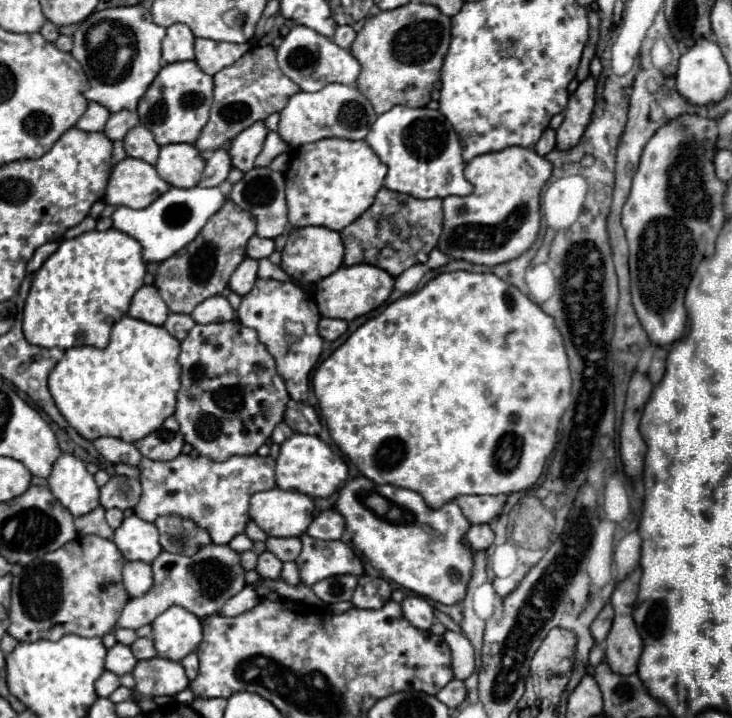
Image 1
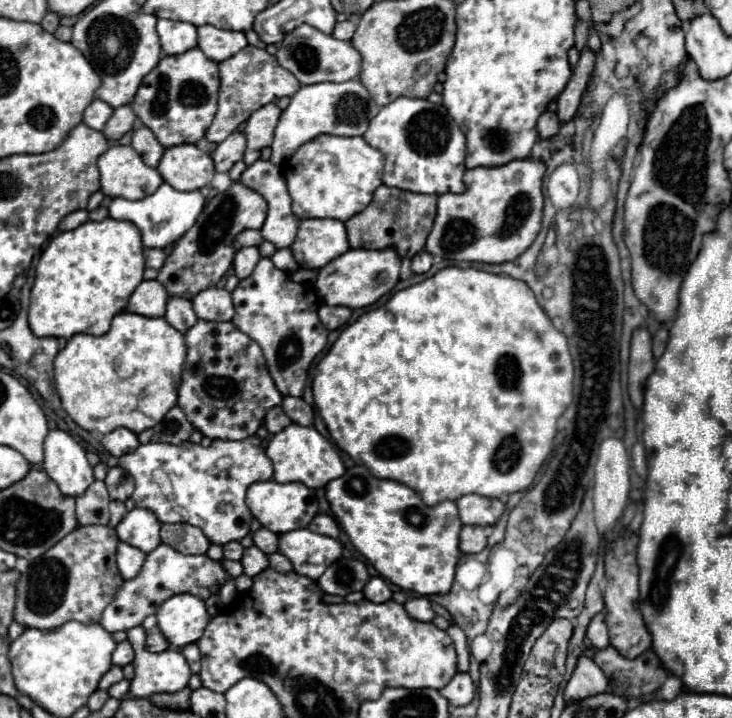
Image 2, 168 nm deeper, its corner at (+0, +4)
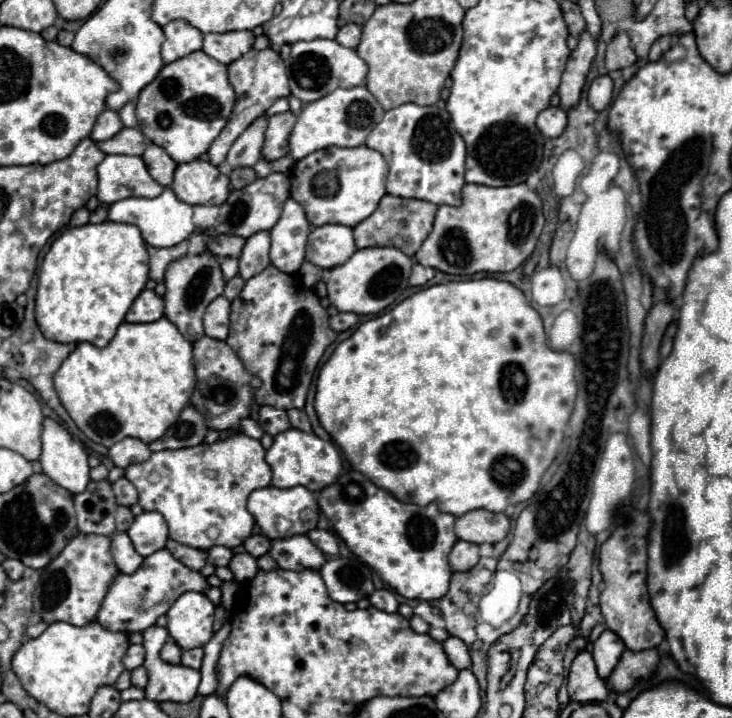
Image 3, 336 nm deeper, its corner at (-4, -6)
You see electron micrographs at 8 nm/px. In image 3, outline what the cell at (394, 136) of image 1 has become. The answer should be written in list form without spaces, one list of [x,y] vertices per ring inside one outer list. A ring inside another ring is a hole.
[[[403,104],[385,112],[385,118],[371,130],[367,138],[367,146],[381,152],[389,164],[387,176],[387,194],[401,198],[419,198],[433,202],[437,206],[461,204],[461,188],[465,184],[465,144],[463,138],[451,130],[449,112],[439,110],[437,106],[419,106],[419,104]]]

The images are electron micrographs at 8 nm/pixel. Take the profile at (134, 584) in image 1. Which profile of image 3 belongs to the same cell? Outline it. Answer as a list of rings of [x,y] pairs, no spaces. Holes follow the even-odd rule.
[[[115,532],[111,536],[111,554],[121,572],[135,572],[139,564],[143,564],[143,556],[139,556],[125,532]]]

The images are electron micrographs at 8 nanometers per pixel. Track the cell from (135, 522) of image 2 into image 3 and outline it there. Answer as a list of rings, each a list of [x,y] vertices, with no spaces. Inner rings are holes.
[[[143,512],[127,530],[135,550],[145,558],[157,552],[167,542],[167,524],[159,512]]]

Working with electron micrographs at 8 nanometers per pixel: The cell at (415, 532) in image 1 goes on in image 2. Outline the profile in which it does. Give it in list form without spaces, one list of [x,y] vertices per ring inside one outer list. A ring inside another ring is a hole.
[[[353,466],[345,472],[345,476],[331,480],[325,486],[325,496],[331,504],[331,512],[335,520],[341,524],[353,546],[373,564],[373,568],[403,590],[411,590],[421,596],[429,594],[447,594],[453,586],[455,566],[461,556],[459,552],[459,512],[455,502],[445,500],[435,506],[425,506],[423,500],[405,484],[395,480],[379,480],[369,474],[365,466]]]

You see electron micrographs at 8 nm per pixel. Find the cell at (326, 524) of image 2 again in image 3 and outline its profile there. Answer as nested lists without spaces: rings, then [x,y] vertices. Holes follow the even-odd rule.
[[[315,528],[315,530],[311,530],[307,536],[309,536],[311,542],[313,542],[315,546],[319,546],[327,556],[335,556],[335,554],[339,552],[337,538],[335,538],[335,534],[333,534],[331,530],[319,530],[319,528]]]

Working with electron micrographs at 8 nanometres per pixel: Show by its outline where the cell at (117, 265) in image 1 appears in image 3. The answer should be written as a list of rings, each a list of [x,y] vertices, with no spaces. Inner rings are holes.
[[[107,220],[103,224],[67,228],[63,234],[55,238],[39,270],[39,288],[35,298],[37,326],[49,340],[63,344],[89,342],[103,348],[113,340],[117,326],[125,320],[125,314],[131,308],[133,300],[145,288],[147,276],[149,276],[147,246],[141,238],[139,228],[135,228],[133,224],[115,224]]]

